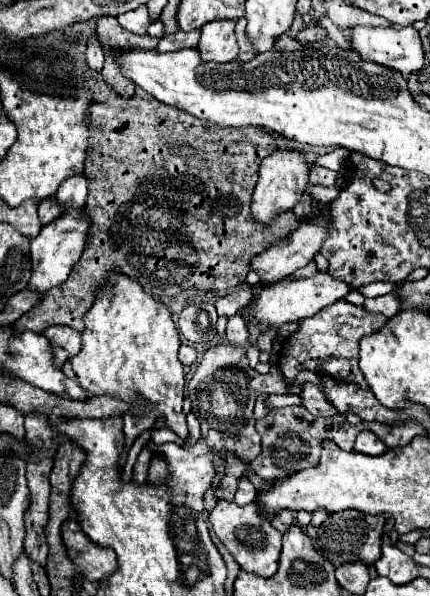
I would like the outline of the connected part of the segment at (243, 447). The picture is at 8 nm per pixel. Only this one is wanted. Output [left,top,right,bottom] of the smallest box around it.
[187,344,291,460]

